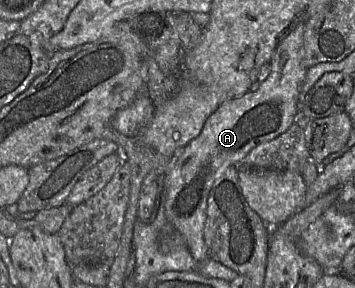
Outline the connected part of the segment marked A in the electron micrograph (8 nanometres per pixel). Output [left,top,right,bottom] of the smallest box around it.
[163,22,307,263]

